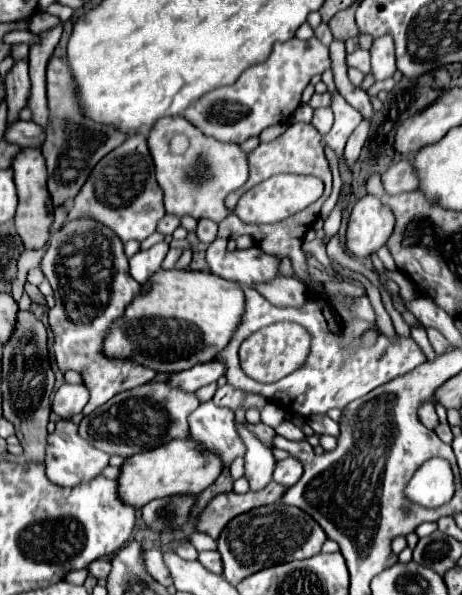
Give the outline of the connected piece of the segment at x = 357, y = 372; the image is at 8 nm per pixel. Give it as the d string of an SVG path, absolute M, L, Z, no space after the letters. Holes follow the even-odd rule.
M242 286L242 292L246 296L246 308L242 316L242 324L234 330L234 336L230 338L230 344L218 352L216 360L222 360L226 364L226 380L228 384L242 388L244 392L258 392L260 396L266 396L266 400L282 406L290 414L300 414L300 416L314 416L314 414L326 414L330 408L340 408L344 410L352 400L366 396L370 390L394 380L396 376L402 376L422 362L426 362L420 346L414 340L406 338L396 338L388 340L386 336L380 336L378 342L372 348L362 348L358 350L358 342L354 340L350 348L340 350L340 340L342 340L342 326L340 320L336 318L334 310L330 308L330 302L324 300L322 296L310 296L304 308L278 308L272 306L262 294L258 294L252 286ZM274 322L296 322L304 326L310 336L312 336L312 346L306 356L306 364L302 364L298 370L294 370L290 376L274 382L274 384L260 384L254 382L244 374L240 368L238 360L238 348L240 344L256 330L270 326Z

